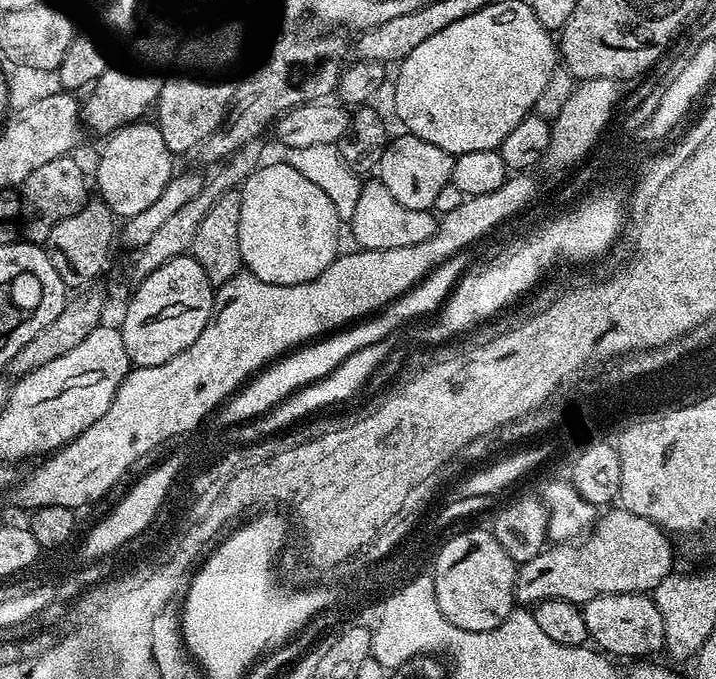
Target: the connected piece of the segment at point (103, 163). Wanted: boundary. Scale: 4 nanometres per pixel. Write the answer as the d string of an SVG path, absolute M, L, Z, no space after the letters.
M137 122L135 124L127 124L126 127L118 129L107 140L108 145L100 152L100 161L96 164L96 184L94 180L94 188L100 191L99 199L112 211L113 217L127 218L134 214L142 214L142 210L146 210L146 206L154 206L154 202L158 202L158 198L162 194L162 190L166 190L166 186L172 181L174 169L172 169L172 160L174 154L169 151L166 146L160 129L155 123Z

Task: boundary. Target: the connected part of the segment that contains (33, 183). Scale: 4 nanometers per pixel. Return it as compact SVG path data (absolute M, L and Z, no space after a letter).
M71 155L54 158L54 162L46 162L46 166L38 166L30 178L19 189L20 210L22 213L22 232L29 241L47 241L50 230L62 222L62 218L70 218L78 209L84 207L89 199L90 184L84 181L84 172L80 164Z

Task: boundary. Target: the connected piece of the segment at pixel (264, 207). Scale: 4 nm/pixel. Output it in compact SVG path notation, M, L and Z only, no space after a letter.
M287 162L267 164L248 175L240 192L243 267L262 282L271 284L305 284L317 280L341 251L342 221L334 210L334 202Z

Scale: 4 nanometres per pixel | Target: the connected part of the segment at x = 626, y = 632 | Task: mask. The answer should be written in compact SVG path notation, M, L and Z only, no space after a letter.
M623 592L609 596L596 596L589 604L583 605L582 611L588 640L601 653L611 654L613 657L644 658L647 657L644 656L647 652L661 651L665 647L663 614L660 613L651 595Z

